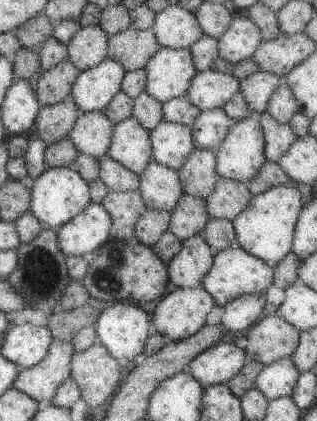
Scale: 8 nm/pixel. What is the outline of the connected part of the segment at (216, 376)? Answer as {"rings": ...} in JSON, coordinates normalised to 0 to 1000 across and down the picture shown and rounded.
{"rings":[[[694,805],[621,841],[593,862],[587,884],[637,919],[659,919],[726,903],[770,869],[776,855],[770,831]]]}

